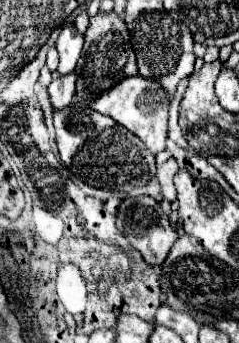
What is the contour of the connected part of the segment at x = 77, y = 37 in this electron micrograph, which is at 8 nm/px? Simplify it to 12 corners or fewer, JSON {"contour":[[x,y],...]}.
{"contour":[[65,25],[59,39],[59,75],[69,75],[83,47],[83,35]]}

